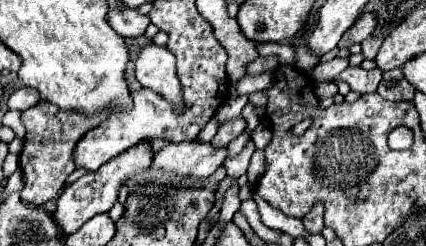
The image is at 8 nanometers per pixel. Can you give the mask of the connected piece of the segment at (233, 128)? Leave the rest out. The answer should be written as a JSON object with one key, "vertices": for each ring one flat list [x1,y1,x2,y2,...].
{"vertices":[[240,115,238,119,230,119,230,121,226,121,226,123,222,123,220,125,220,129,218,129,218,133,214,135,214,139,212,139,212,145,214,147,226,147,232,139,236,139,242,131,246,129,246,119]]}

